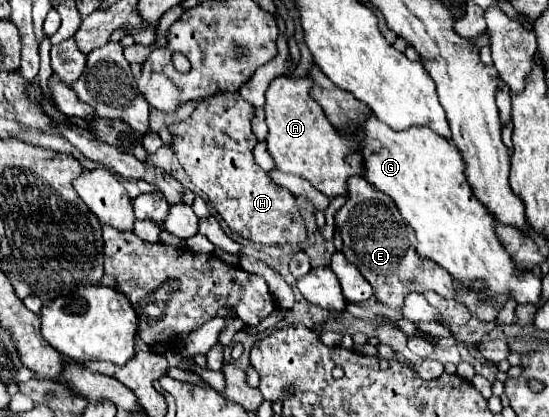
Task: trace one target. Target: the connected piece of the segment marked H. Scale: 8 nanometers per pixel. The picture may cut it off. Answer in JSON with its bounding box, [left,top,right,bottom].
[169,93,305,245]

